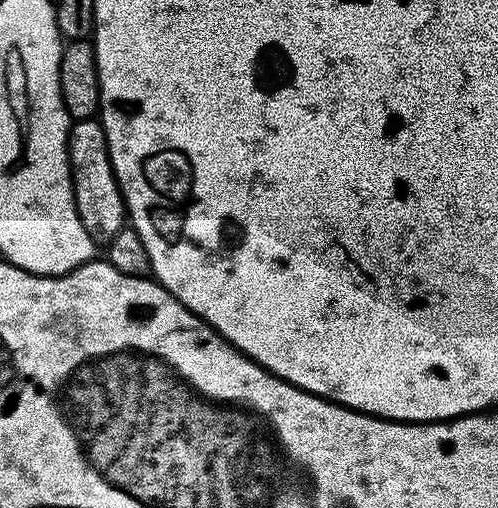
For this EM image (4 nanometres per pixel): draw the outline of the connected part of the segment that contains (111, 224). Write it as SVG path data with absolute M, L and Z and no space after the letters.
M98 119L77 120L71 125L71 133L67 139L67 157L71 160L71 185L75 188L75 209L81 218L81 226L97 242L112 240L128 223L127 205L123 202L123 195L115 175L111 169L111 159L107 153L105 130Z

